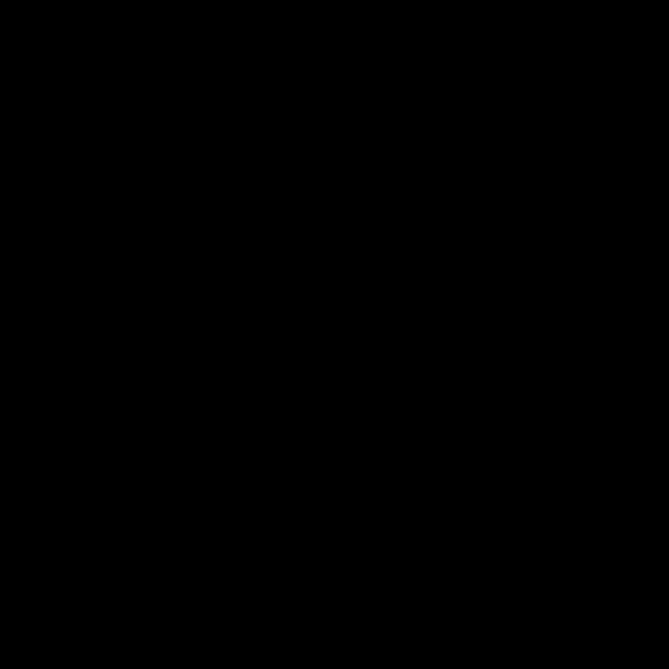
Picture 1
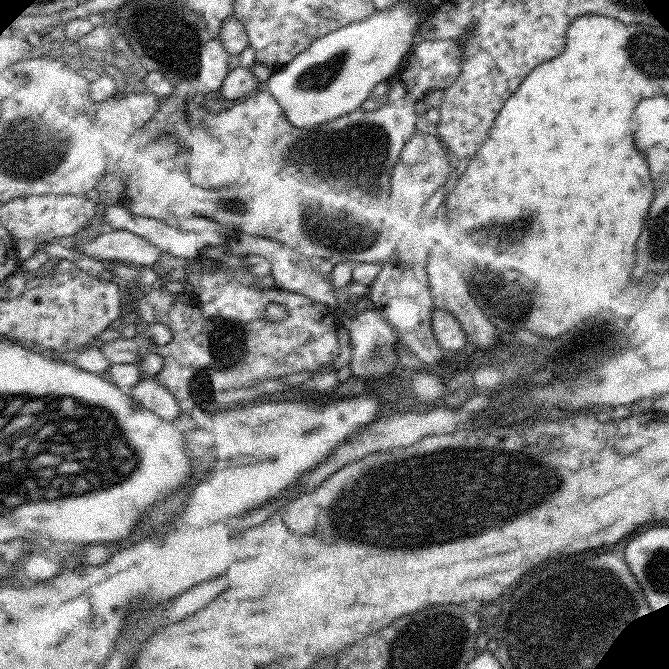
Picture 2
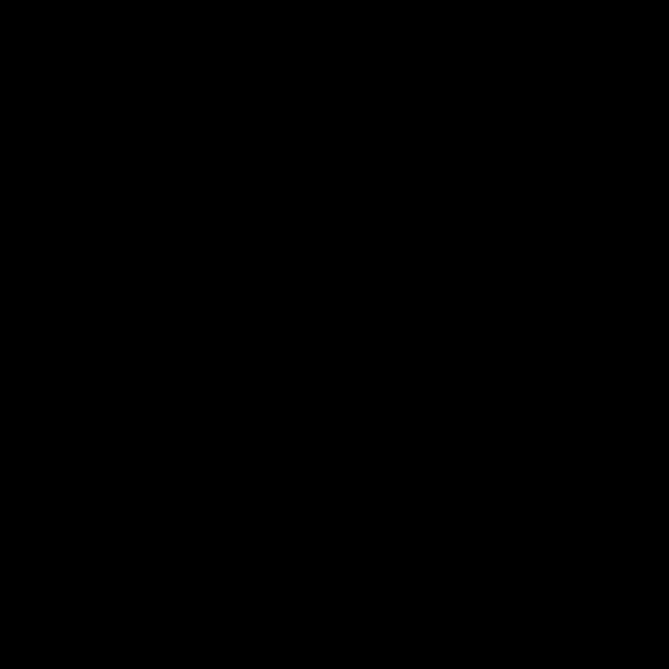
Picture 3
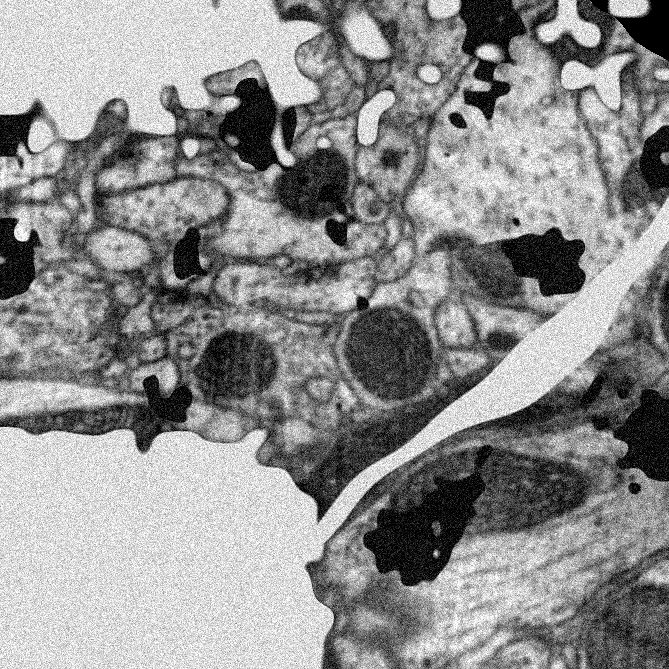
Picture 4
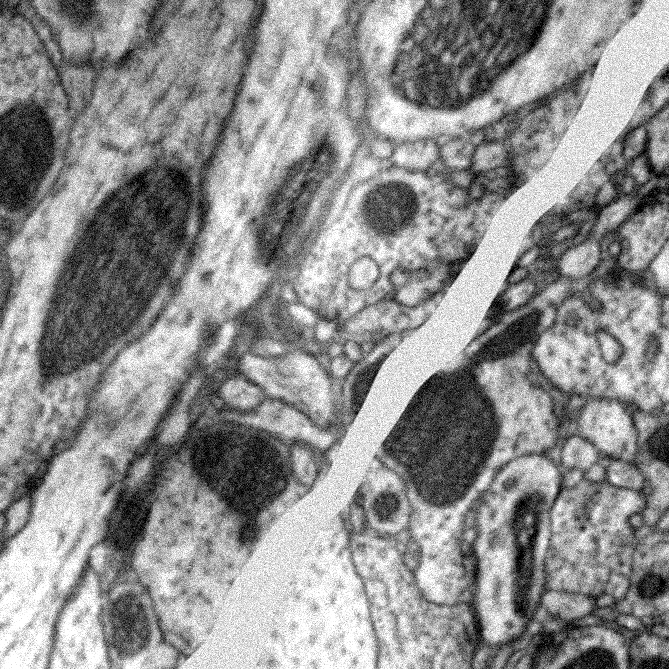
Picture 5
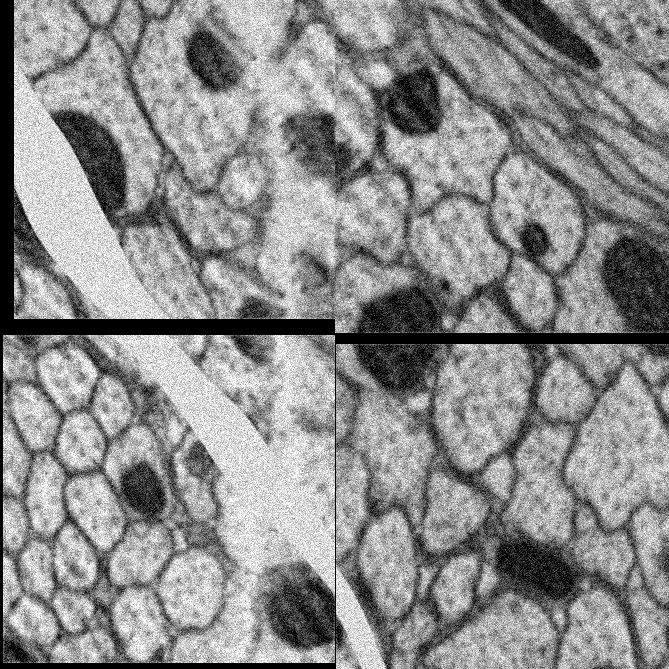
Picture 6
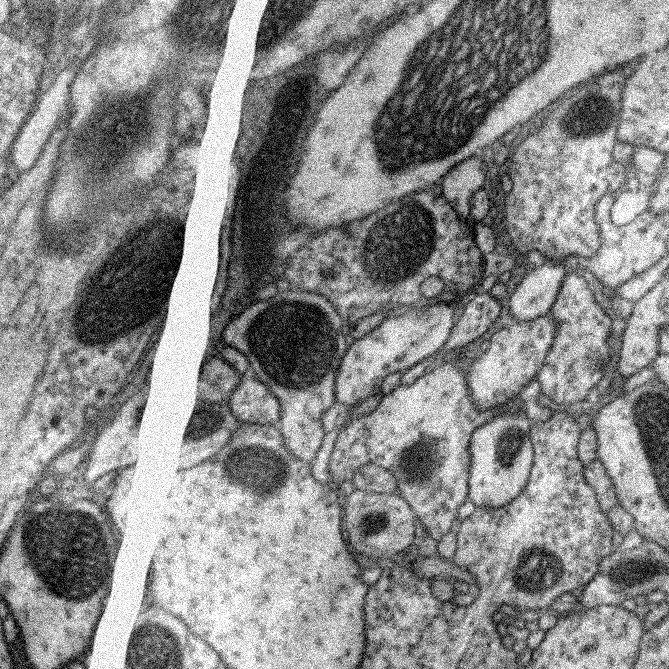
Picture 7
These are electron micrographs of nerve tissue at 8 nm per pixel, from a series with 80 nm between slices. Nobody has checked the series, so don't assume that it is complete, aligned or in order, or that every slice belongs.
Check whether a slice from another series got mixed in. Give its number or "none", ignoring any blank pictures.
6

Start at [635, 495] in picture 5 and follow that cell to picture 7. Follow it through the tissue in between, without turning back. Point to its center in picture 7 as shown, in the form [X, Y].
[428, 665]

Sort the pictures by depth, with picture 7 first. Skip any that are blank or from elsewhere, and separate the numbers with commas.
7, 4, 2, 5

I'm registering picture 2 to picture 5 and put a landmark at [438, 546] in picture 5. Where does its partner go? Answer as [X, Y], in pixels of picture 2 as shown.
[408, 97]

